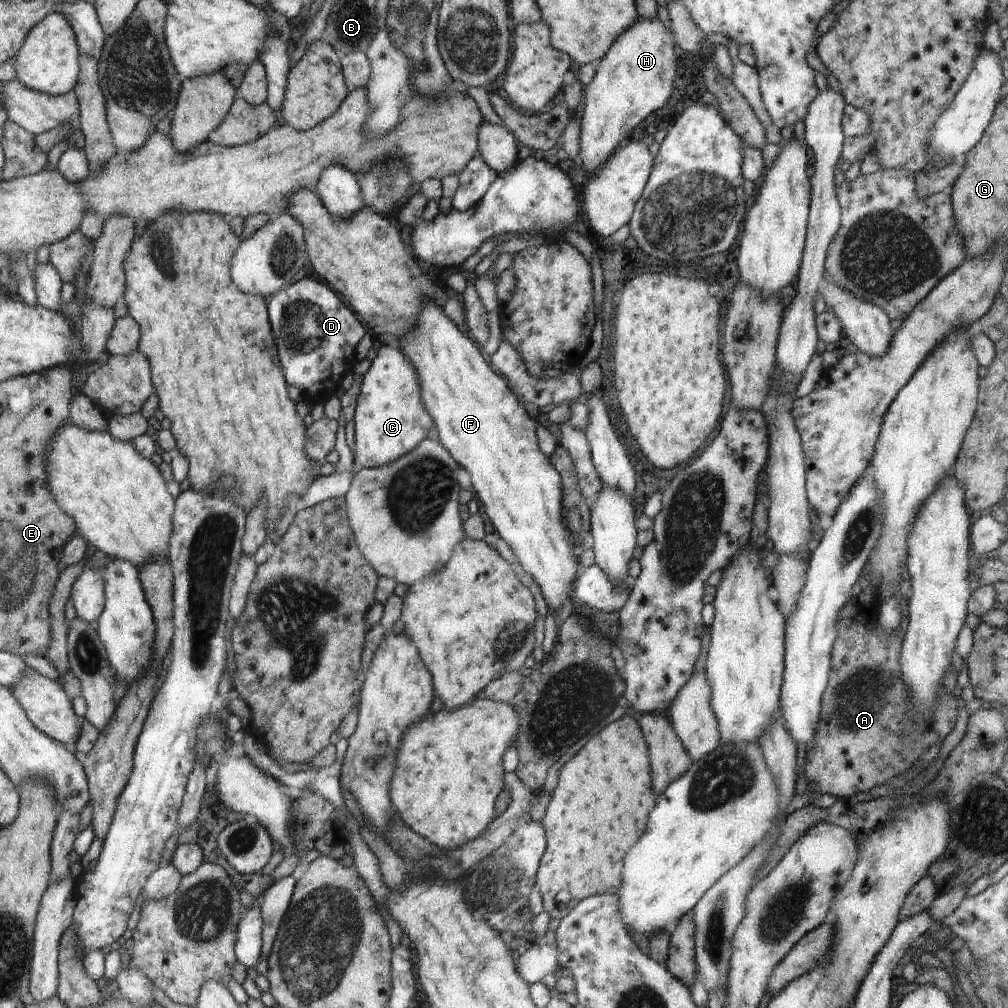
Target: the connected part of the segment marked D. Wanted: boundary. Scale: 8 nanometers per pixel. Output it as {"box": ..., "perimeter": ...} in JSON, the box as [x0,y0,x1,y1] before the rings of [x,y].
{"box":[269,277,364,404],"perimeter":[[[304,277],[272,296],[269,306],[271,329],[280,348],[279,361],[286,370],[286,382],[300,388],[306,404],[325,404],[334,395],[342,374],[352,366],[356,344],[364,336],[362,324],[352,310],[324,284]]]}

